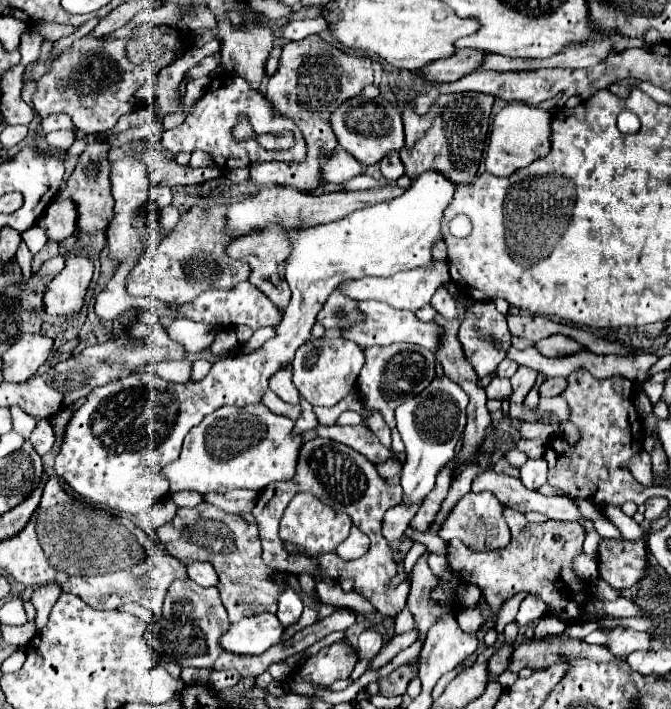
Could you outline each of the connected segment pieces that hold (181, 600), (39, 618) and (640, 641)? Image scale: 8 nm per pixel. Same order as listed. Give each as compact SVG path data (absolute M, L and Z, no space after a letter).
M177 580L171 584L165 596L161 620L149 624L147 628L151 632L149 646L159 654L159 662L213 668L213 662L221 654L221 648L217 648L217 638L229 628L229 618L225 614L225 608L221 606L217 588L203 588L189 580Z
M47 584L47 586L35 588L35 592L31 596L31 602L33 602L35 610L37 610L37 616L35 616L35 628L37 628L37 632L45 626L49 610L57 602L59 594L61 594L61 588L57 584Z
M613 628L613 632L601 632L595 630L583 638L587 644L597 644L605 646L611 654L617 657L627 656L637 650L647 650L649 648L649 634L647 632L637 632L633 628Z

